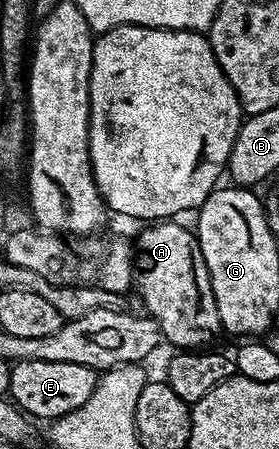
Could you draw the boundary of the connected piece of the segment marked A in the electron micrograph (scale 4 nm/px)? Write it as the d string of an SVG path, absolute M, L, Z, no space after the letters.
M156 220L141 232L137 238L134 238L134 286L140 294L144 297L143 309L153 318L158 325L160 325L160 332L165 343L173 342L176 348L181 351L185 350L200 350L212 344L212 341L216 338L216 333L221 333L222 327L220 325L220 317L218 316L218 304L214 300L214 288L210 284L210 276L208 275L208 269L206 268L206 260L202 256L200 251L200 242L196 239L195 233L191 229L188 230L184 226L179 226L179 221L176 220Z

